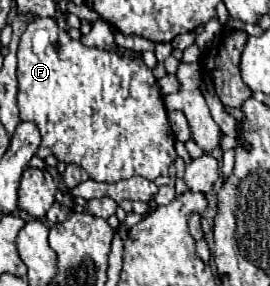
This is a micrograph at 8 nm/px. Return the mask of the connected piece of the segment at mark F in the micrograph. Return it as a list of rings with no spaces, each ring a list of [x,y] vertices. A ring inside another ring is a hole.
[[[35,17],[21,35],[17,51],[17,79],[19,79],[19,115],[23,121],[35,121],[41,131],[41,145],[37,157],[55,155],[63,163],[81,165],[93,181],[117,183],[133,175],[155,179],[167,175],[169,165],[177,159],[175,135],[171,131],[161,89],[145,67],[143,59],[127,59],[95,47],[85,47],[81,41],[59,31],[53,17]]]

